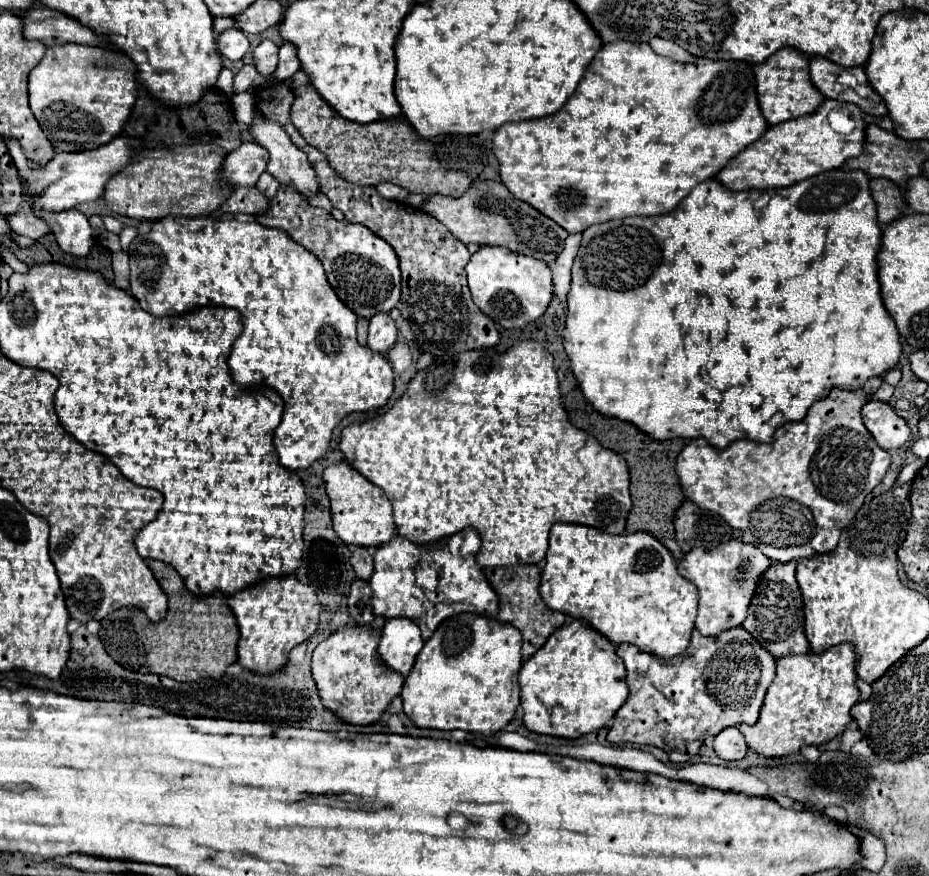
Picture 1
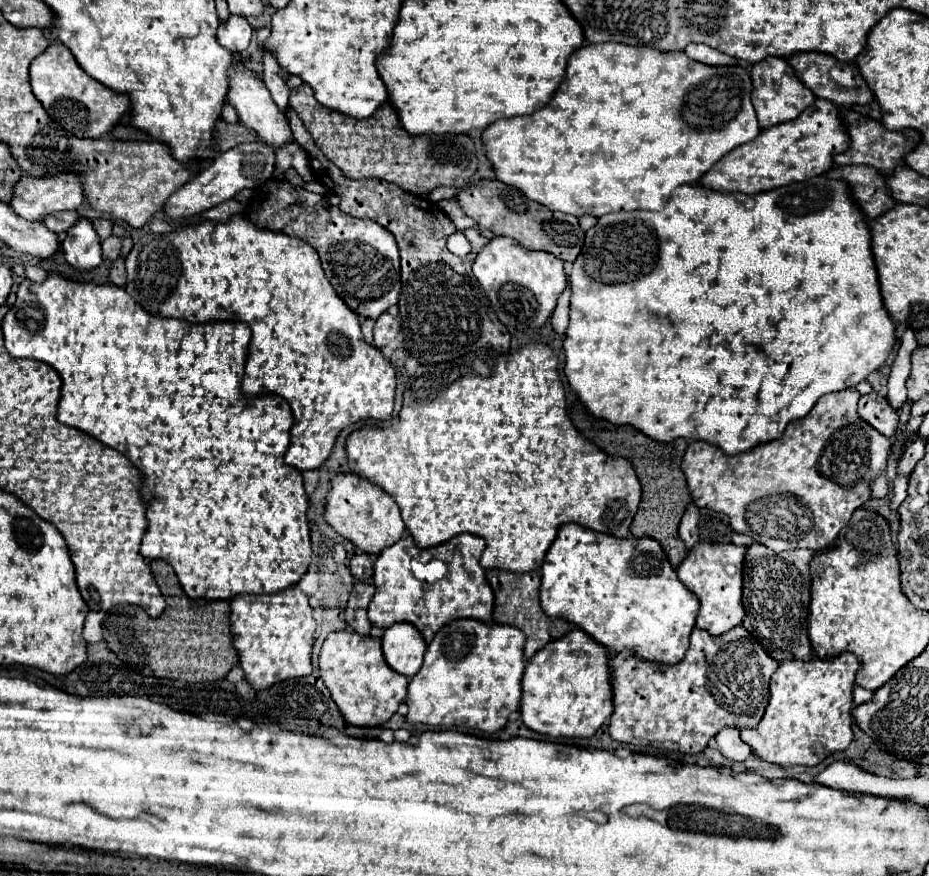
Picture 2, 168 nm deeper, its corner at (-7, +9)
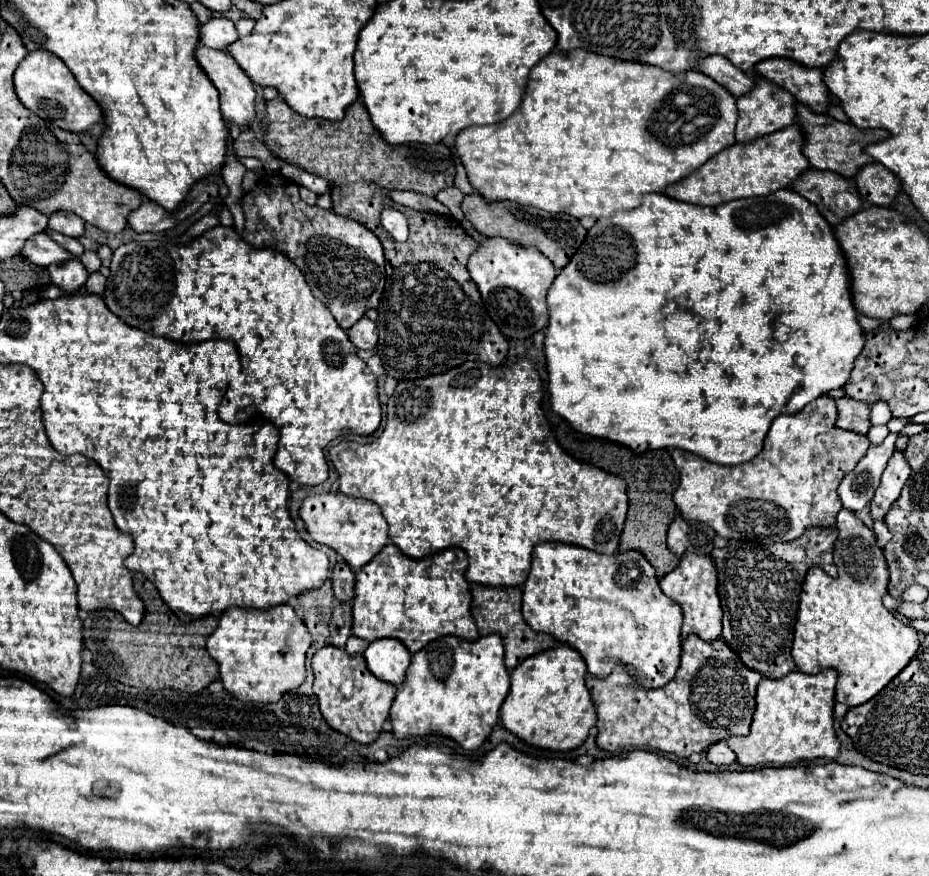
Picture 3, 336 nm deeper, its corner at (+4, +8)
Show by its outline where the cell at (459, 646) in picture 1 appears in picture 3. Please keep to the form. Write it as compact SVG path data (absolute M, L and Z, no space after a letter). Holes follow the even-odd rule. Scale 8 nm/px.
M498 634L474 642L458 636L442 636L412 656L402 690L390 708L396 738L438 734L456 740L464 750L476 750L500 718L500 706L510 692L510 676L504 666L504 644Z

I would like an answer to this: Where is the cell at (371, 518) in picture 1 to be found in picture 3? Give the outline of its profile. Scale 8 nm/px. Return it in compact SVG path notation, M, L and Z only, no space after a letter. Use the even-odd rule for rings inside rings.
M314 494L300 506L300 518L318 544L334 548L354 570L368 564L390 540L388 524L376 502L364 498L350 498L344 494Z

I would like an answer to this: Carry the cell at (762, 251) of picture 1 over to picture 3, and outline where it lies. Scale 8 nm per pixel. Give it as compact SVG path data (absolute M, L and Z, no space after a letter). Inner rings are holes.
M792 188L760 198L732 200L720 206L696 206L674 200L666 194L648 194L640 208L600 218L588 230L578 252L552 282L552 288L548 290L548 308L550 324L546 328L544 352L550 404L556 414L566 418L570 426L582 434L616 440L634 452L682 448L716 464L742 464L752 460L762 450L762 442L774 418L796 414L818 396L842 388L850 378L854 360L866 344L866 332L858 324L858 310L852 300L848 262L834 228L824 220L816 204L804 200L804 196L792 192ZM776 322L790 326L784 344L772 340L772 328Z

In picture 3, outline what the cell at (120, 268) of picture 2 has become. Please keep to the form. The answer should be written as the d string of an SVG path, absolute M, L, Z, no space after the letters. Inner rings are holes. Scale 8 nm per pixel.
M94 272L94 274L90 274L90 278L86 282L86 288L92 294L102 294L104 288L106 288L106 278L100 272Z

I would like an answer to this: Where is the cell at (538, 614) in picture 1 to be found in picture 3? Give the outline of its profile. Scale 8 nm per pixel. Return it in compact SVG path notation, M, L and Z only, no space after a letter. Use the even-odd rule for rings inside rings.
M472 584L472 616L476 620L478 632L480 636L488 636L492 632L500 634L504 640L504 648L506 648L506 668L512 670L516 668L516 664L520 664L520 660L548 650L552 646L556 646L558 642L554 640L554 636L544 634L544 632L534 632L526 620L522 618L522 590L518 586L484 586L484 584Z

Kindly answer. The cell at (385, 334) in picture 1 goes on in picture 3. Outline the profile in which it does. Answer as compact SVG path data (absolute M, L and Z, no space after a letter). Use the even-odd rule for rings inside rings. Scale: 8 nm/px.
M360 318L354 328L350 328L350 340L356 348L374 350L378 342L378 326L370 318Z

